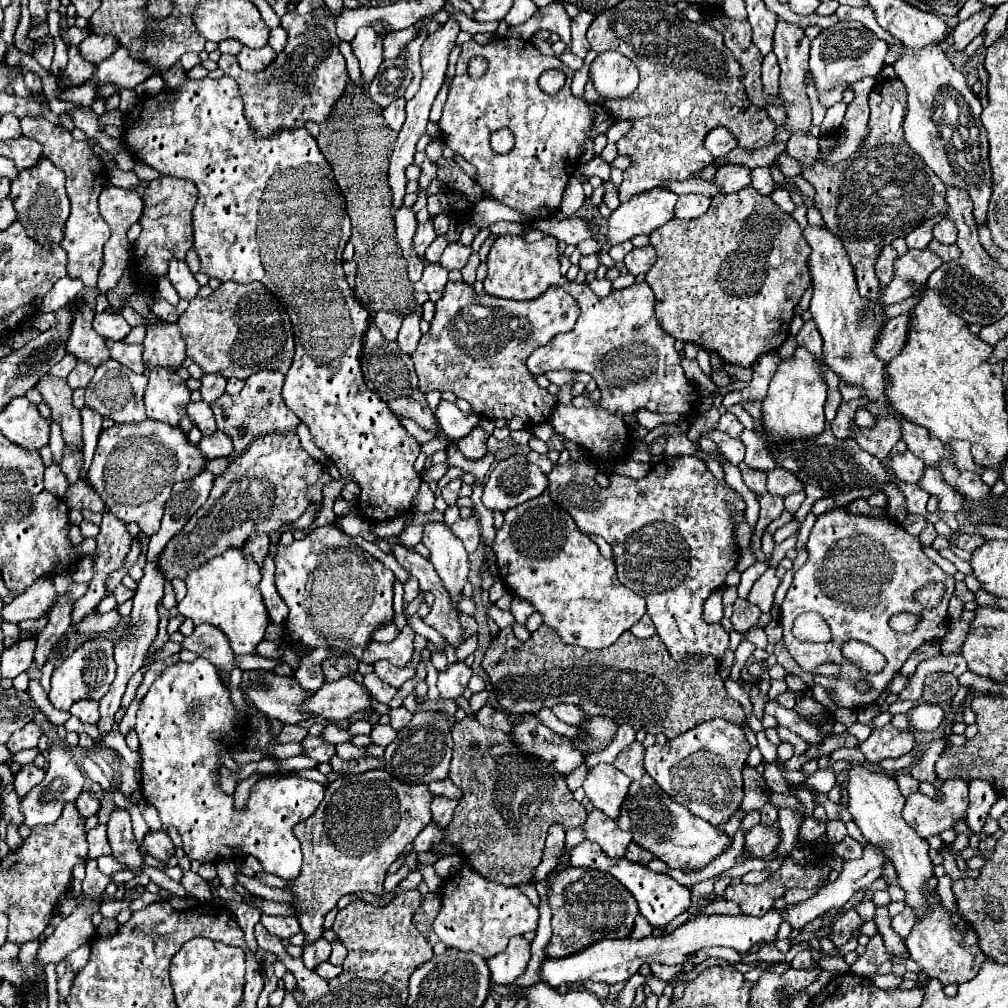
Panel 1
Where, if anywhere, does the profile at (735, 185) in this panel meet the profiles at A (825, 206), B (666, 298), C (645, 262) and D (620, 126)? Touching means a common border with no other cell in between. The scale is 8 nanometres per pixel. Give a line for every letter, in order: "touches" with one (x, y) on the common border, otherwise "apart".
A: apart
B: touches (737, 191)
C: apart
D: apart

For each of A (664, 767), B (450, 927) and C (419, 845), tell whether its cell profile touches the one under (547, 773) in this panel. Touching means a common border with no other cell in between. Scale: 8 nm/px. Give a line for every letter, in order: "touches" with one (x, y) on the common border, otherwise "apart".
A: apart
B: touches (488, 879)
C: touches (444, 836)

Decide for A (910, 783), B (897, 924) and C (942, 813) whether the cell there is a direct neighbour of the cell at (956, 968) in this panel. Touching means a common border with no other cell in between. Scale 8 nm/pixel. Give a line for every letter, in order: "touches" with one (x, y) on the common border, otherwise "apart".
A: touches (898, 788)
B: touches (915, 919)
C: touches (908, 824)

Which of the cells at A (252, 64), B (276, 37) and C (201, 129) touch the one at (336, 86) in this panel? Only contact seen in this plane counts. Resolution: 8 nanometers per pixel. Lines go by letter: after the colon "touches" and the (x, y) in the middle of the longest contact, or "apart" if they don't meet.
A: touches (251, 71)
B: touches (287, 38)
C: touches (246, 116)

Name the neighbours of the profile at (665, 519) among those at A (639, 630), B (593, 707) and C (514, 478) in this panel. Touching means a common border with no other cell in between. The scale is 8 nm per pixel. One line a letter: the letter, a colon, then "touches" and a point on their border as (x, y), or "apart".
A: touches (652, 622)
B: touches (682, 661)
C: touches (547, 482)

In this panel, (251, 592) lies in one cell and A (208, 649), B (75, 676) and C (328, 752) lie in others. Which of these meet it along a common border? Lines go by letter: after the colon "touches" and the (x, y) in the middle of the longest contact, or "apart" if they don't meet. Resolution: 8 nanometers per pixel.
A: touches (220, 631)
B: apart
C: apart

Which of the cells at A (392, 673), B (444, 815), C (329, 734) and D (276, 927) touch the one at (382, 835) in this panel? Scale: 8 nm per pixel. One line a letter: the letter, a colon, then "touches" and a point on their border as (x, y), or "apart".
A: apart
B: touches (430, 808)
C: apart
D: touches (299, 924)

